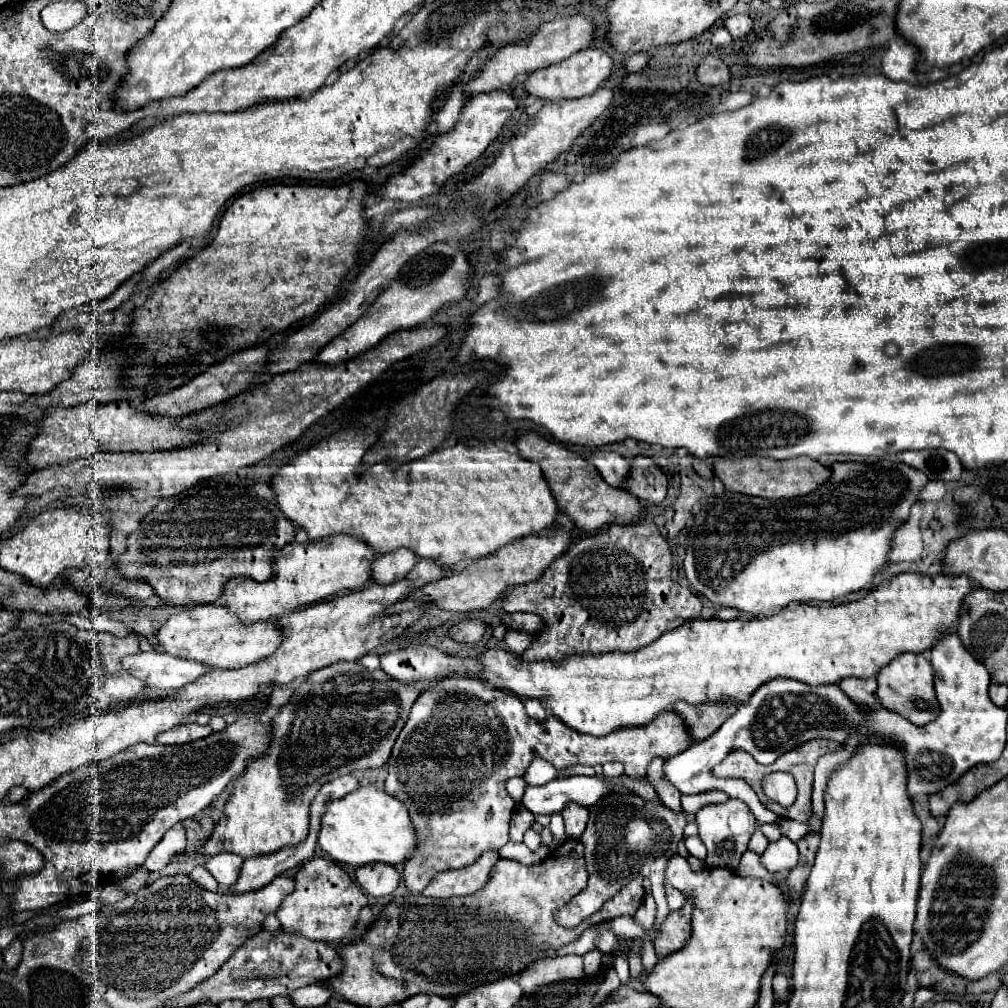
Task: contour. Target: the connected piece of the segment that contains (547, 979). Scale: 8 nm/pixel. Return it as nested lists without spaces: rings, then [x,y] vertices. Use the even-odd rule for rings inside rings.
[[[566,955],[566,957],[554,957],[554,959],[542,959],[532,963],[526,971],[520,973],[520,987],[526,997],[532,997],[540,987],[546,987],[550,983],[560,981],[578,981],[586,977],[582,957],[578,955]]]

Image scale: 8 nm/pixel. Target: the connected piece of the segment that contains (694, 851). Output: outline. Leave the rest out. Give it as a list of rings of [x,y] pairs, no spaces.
[[[688,837],[688,839],[686,839],[686,849],[688,849],[690,855],[698,857],[700,861],[706,859],[706,847],[704,847],[704,843],[700,841],[700,837]]]

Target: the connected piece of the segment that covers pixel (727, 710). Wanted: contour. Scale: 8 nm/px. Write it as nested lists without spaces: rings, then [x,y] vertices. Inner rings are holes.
[[[686,701],[674,703],[674,711],[690,727],[690,735],[694,741],[710,737],[736,709],[738,703],[700,703],[698,707],[690,707],[690,703]]]

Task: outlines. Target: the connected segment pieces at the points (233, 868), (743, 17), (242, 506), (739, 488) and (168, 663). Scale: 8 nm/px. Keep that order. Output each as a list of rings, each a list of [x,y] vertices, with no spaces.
[[[222,853],[222,855],[210,857],[206,863],[206,869],[220,883],[220,887],[226,889],[238,879],[238,871],[240,871],[242,863],[244,863],[244,859],[238,859],[238,855]]]
[[[746,13],[730,15],[730,17],[724,19],[724,27],[732,33],[734,39],[744,39],[754,29],[754,19]]]
[[[202,481],[176,497],[162,499],[128,537],[122,571],[146,579],[170,605],[216,603],[232,577],[266,581],[272,577],[272,547],[294,541],[296,529],[276,503],[238,485]]]
[[[744,457],[744,459],[722,459],[714,461],[714,475],[724,483],[728,491],[764,497],[764,499],[792,499],[814,491],[830,477],[830,469],[810,457],[794,457],[786,461],[774,461],[766,457]]]
[[[138,653],[122,659],[126,671],[142,679],[146,687],[178,691],[180,687],[202,677],[210,667],[188,659],[178,659],[168,653]]]

